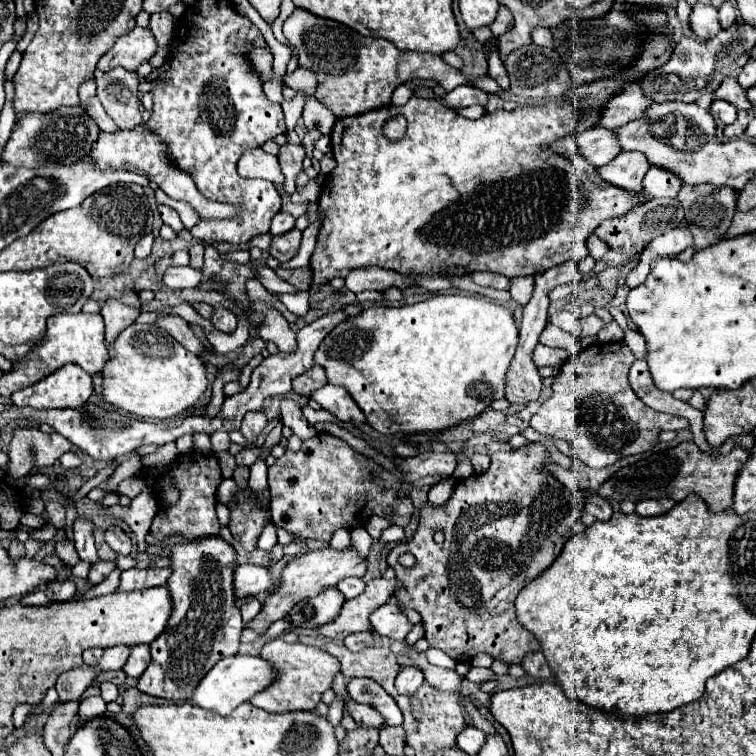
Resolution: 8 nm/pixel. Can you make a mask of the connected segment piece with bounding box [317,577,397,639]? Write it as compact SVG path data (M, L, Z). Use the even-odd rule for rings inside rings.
M383 577L371 579L359 597L343 603L341 613L335 617L335 621L325 623L325 627L317 627L317 631L327 639L345 639L349 633L371 631L369 615L391 599L395 587L397 587L395 579L393 581L387 581Z

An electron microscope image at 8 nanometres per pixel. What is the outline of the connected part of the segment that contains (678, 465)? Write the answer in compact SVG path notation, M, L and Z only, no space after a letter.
M693 441L679 443L665 451L653 453L633 465L627 465L613 473L599 489L597 495L605 499L621 501L643 501L643 499L657 499L657 497L671 497L677 503L683 501L687 495L699 495L709 511L719 513L733 505L733 485L737 479L737 471L749 459L749 453L741 447L731 449L727 455L709 455L703 453Z

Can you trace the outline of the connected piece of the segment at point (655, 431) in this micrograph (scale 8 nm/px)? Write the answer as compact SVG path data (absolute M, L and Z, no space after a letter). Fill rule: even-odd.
M619 341L619 343L597 343L591 345L587 349L581 349L575 357L571 357L561 371L557 373L557 377L553 379L553 395L539 407L539 411L531 417L531 427L547 437L555 437L555 439L565 439L573 451L575 451L575 459L585 463L587 467L607 467L627 455L637 455L643 451L649 451L657 445L657 435L663 431L681 431L685 429L689 423L683 417L675 417L675 415L667 415L667 413L657 413L651 407L647 407L631 389L629 381L627 381L627 373L631 363L635 361L633 353L629 351L629 347Z

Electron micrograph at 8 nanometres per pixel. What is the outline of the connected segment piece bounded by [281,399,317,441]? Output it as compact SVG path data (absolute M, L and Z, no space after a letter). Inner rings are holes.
M291 399L281 401L281 421L283 421L283 425L287 425L303 441L317 435L315 427L309 425L307 419L301 415L301 407Z

